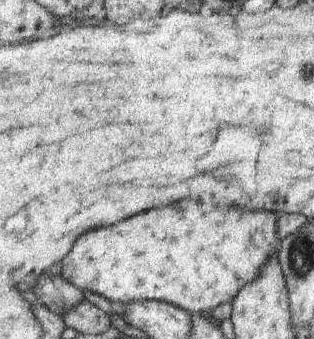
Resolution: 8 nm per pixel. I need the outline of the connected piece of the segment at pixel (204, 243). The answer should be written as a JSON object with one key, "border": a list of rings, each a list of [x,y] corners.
{"border":[[[203,196],[202,204],[196,202],[196,200],[180,200],[180,202],[174,202],[174,204],[168,204],[168,206],[162,206],[162,208],[156,208],[156,210],[148,210],[148,212],[142,212],[138,216],[132,216],[128,220],[122,220],[118,224],[114,224],[112,228],[98,228],[98,230],[92,230],[84,236],[80,236],[76,240],[76,244],[72,246],[70,254],[62,260],[62,270],[60,276],[65,278],[68,282],[71,282],[74,286],[81,288],[82,290],[90,290],[90,292],[96,292],[100,296],[104,296],[109,301],[122,302],[122,304],[130,301],[160,301],[167,302],[172,306],[177,306],[191,315],[194,314],[207,314],[209,311],[214,310],[221,305],[228,305],[234,300],[234,297],[242,290],[248,283],[255,281],[260,274],[261,269],[266,264],[266,261],[270,259],[278,250],[279,242],[276,230],[276,216],[266,212],[266,210],[244,210],[244,208],[234,208],[234,206],[220,206],[216,204],[208,196]]]}

